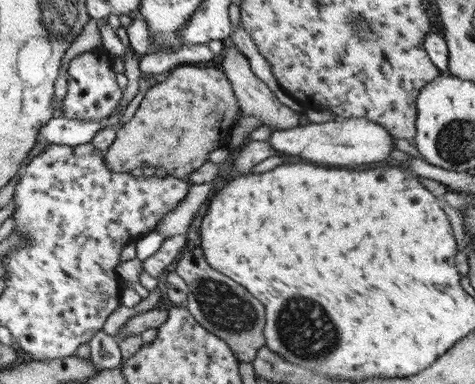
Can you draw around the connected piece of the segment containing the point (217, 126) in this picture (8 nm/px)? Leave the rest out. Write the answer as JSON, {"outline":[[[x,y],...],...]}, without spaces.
{"outline":[[[193,64],[179,65],[167,74],[167,77],[164,81],[157,82],[155,85],[150,87],[144,98],[142,98],[139,108],[136,110],[134,116],[132,116],[132,119],[130,119],[128,123],[117,127],[115,141],[103,154],[105,164],[109,166],[109,169],[112,172],[132,172],[134,168],[146,168],[146,166],[150,166],[150,168],[155,169],[164,168],[164,172],[166,172],[166,174],[170,174],[174,177],[185,177],[189,172],[192,172],[202,163],[208,161],[210,152],[212,152],[214,149],[217,149],[218,147],[225,147],[230,130],[233,128],[234,124],[243,118],[244,116],[242,114],[242,109],[240,109],[240,106],[237,103],[237,98],[235,92],[232,90],[231,82],[228,80],[228,77],[223,70],[220,68],[216,69],[216,67],[200,68]]]}

